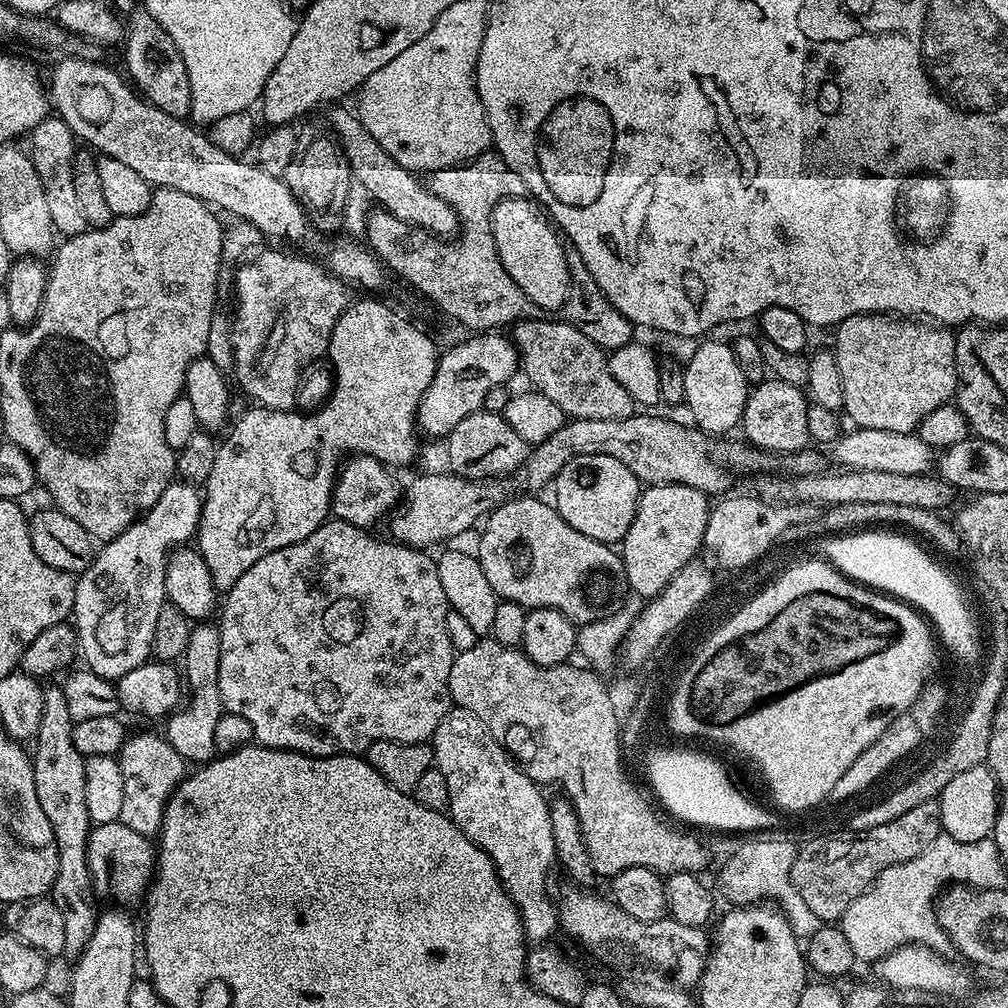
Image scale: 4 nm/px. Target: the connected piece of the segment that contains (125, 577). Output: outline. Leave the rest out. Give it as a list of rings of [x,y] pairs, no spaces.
[[[173,482],[162,498],[118,538],[107,541],[92,557],[92,565],[79,573],[71,619],[79,655],[94,674],[107,677],[108,668],[127,670],[149,663],[153,655],[158,610],[166,603],[164,579],[170,550],[187,545],[200,525],[202,492],[195,484]]]

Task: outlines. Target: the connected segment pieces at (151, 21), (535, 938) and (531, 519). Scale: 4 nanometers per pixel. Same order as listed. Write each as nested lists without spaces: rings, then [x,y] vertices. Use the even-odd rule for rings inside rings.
[[[137,10],[126,20],[126,35],[122,41],[124,48],[124,64],[128,67],[126,76],[137,92],[162,114],[170,114],[181,118],[191,113],[190,106],[190,74],[186,74],[186,62],[182,62],[182,54],[165,38],[164,28],[150,13]]]
[[[449,707],[436,733],[431,738],[434,766],[442,770],[446,786],[450,786],[448,812],[457,826],[494,862],[500,881],[508,892],[524,924],[524,934],[532,942],[548,942],[558,932],[558,908],[548,893],[548,875],[556,864],[554,830],[550,830],[549,801],[544,800],[541,785],[524,773],[523,767],[496,741],[490,730],[470,710]]]
[[[524,494],[521,500],[505,499],[504,503],[499,504],[492,512],[488,513],[483,521],[480,532],[480,552],[478,551],[478,559],[482,566],[482,574],[486,574],[486,579],[490,581],[490,586],[496,591],[497,597],[500,600],[509,600],[515,604],[520,604],[522,607],[529,610],[533,608],[553,608],[562,614],[566,614],[566,618],[570,618],[573,624],[579,626],[589,624],[595,620],[600,620],[609,611],[608,608],[620,596],[620,591],[625,591],[626,581],[624,579],[624,562],[621,553],[617,551],[611,544],[603,544],[594,538],[590,538],[586,534],[582,534],[582,530],[574,530],[574,526],[570,526],[570,522],[566,522],[561,518],[560,513],[556,511],[551,503],[548,504],[544,500],[536,500],[535,495]]]

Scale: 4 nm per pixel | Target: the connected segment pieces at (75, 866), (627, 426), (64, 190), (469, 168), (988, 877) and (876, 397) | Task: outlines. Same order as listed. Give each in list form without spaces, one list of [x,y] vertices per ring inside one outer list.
[[[45,687],[42,722],[34,737],[36,752],[31,753],[34,790],[38,790],[38,802],[42,806],[42,814],[50,822],[56,839],[58,866],[56,883],[52,885],[50,896],[62,910],[62,923],[66,929],[65,953],[69,957],[76,958],[86,946],[90,934],[94,934],[98,915],[98,907],[96,908],[98,896],[92,887],[90,866],[86,862],[88,833],[94,827],[92,821],[88,819],[86,810],[86,770],[84,769],[86,758],[80,753],[78,746],[74,746],[73,727],[74,722],[70,718],[70,710],[66,707],[66,694],[63,687]]]
[[[633,414],[621,420],[569,419],[546,442],[535,445],[529,451],[518,473],[521,486],[529,493],[539,493],[539,488],[543,484],[551,485],[572,459],[586,454],[606,454],[610,458],[618,458],[618,462],[622,462],[622,466],[626,466],[626,470],[633,472],[645,485],[681,484],[703,492],[709,498],[727,493],[732,476],[748,476],[751,472],[772,474],[777,471],[777,457],[773,453],[764,452],[743,439],[712,439],[709,433],[701,432],[695,426],[687,428],[684,424],[663,420],[660,416],[640,415]]]
[[[49,114],[42,122],[38,122],[38,126],[32,128],[30,139],[32,139],[32,148],[30,147],[32,165],[34,170],[38,170],[38,178],[42,181],[42,191],[46,194],[53,229],[59,235],[61,232],[61,237],[64,238],[88,231],[88,223],[82,215],[82,205],[78,203],[74,191],[72,163],[78,151],[76,135],[70,130],[70,126],[66,126],[62,117]]]
[[[485,154],[467,164],[457,164],[454,168],[443,168],[431,173],[427,177],[426,185],[433,192],[452,207],[457,218],[460,219],[460,231],[455,238],[445,242],[430,232],[424,232],[412,224],[394,218],[389,212],[375,210],[368,216],[367,247],[376,253],[389,273],[397,272],[412,288],[417,288],[428,300],[433,300],[448,316],[453,316],[458,323],[472,334],[484,334],[489,330],[500,330],[503,324],[512,326],[521,319],[522,314],[530,308],[527,297],[515,284],[510,274],[503,268],[499,254],[495,250],[494,234],[491,232],[491,214],[497,203],[508,197],[527,197],[528,187],[506,162],[496,154]]]
[[[941,835],[930,842],[930,846],[918,858],[910,858],[910,862],[902,862],[882,870],[872,885],[862,893],[850,906],[844,915],[840,917],[838,926],[842,934],[846,934],[850,946],[854,949],[857,961],[875,962],[888,956],[895,948],[904,948],[908,944],[925,944],[928,948],[935,948],[937,952],[944,954],[949,951],[950,941],[948,936],[940,929],[940,923],[936,920],[934,901],[942,886],[960,885],[973,890],[977,888],[1004,888],[1005,861],[1000,858],[1000,851],[995,839],[979,840],[978,842],[958,842],[954,838]]]
[[[888,314],[851,316],[835,325],[834,351],[838,374],[842,376],[843,411],[857,428],[916,432],[930,410],[949,403],[956,395],[956,338],[948,326],[933,326],[912,318],[893,318]]]

